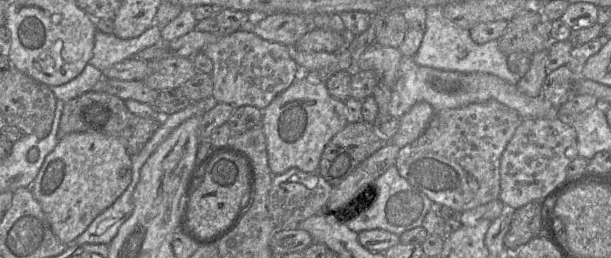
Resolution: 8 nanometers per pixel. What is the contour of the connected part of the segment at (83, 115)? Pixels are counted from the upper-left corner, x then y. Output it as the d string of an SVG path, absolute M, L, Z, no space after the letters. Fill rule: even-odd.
M90 90L65 103L59 123L59 140L71 133L99 132L116 137L130 156L137 155L159 127L162 116L143 118L131 113L125 101L107 92Z

